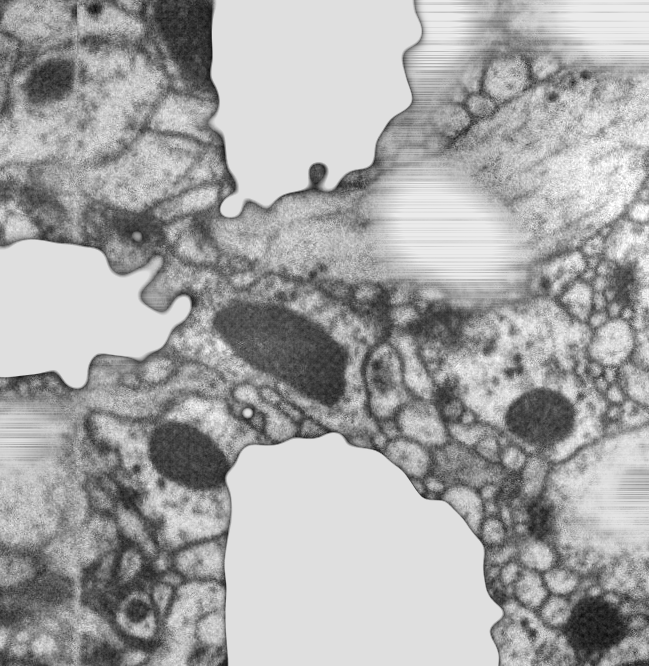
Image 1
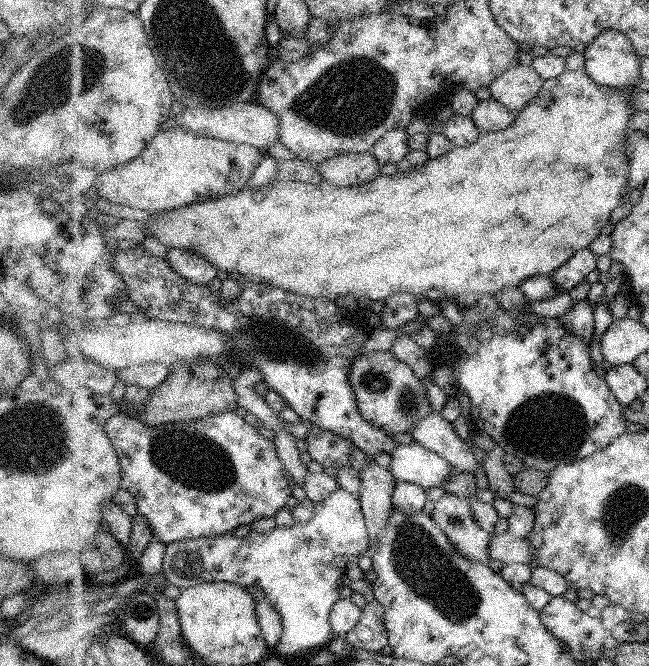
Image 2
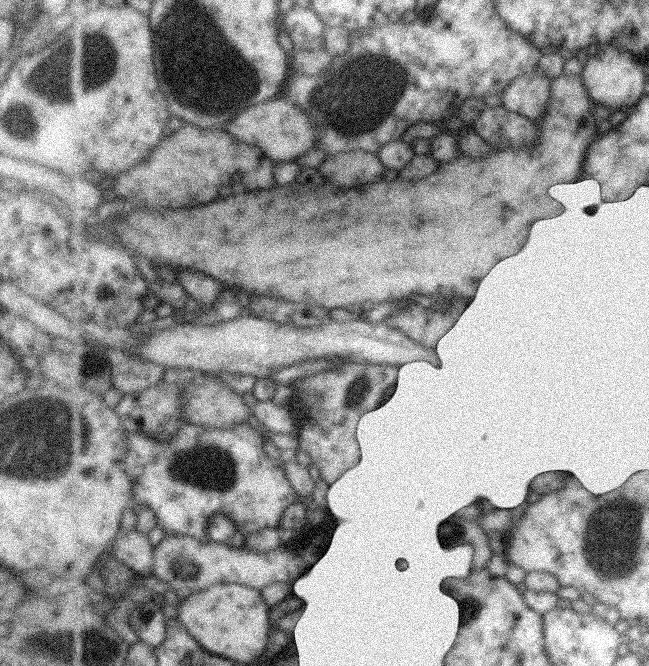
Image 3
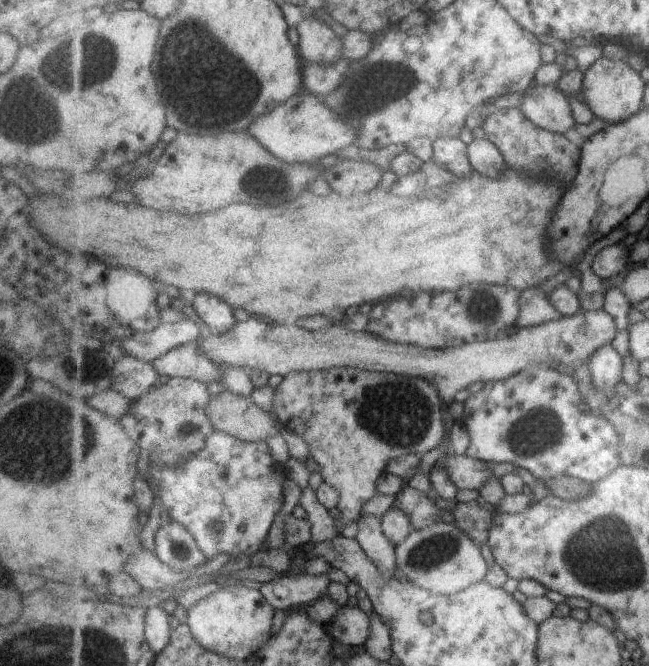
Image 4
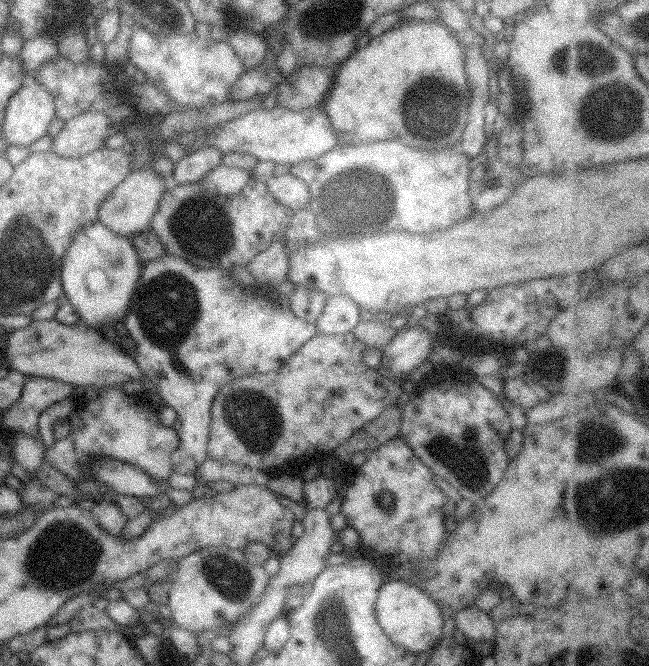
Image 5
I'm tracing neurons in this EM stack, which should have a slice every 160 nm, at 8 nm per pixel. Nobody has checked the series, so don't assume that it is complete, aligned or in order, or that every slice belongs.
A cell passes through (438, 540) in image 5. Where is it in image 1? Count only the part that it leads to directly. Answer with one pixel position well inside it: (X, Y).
(197, 472)

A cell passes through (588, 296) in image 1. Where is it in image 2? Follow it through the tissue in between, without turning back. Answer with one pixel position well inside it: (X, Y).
(580, 321)

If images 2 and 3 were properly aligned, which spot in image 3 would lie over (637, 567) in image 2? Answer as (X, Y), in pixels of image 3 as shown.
(637, 567)

